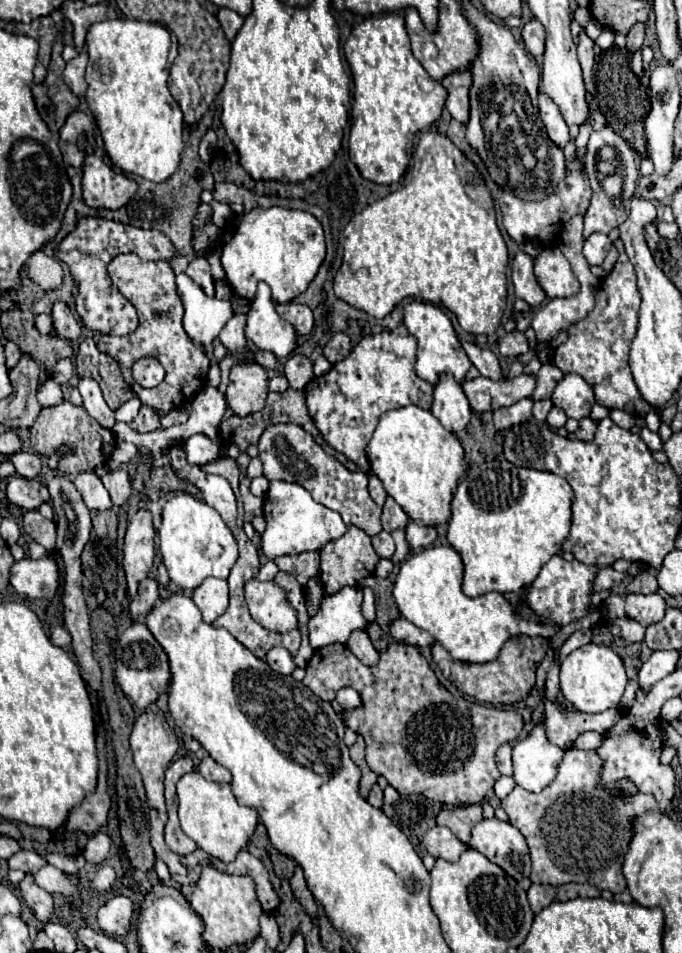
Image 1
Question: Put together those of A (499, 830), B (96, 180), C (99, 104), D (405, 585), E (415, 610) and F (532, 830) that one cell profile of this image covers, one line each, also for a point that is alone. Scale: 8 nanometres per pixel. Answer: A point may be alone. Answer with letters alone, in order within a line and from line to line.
A
B
C
D E
F

